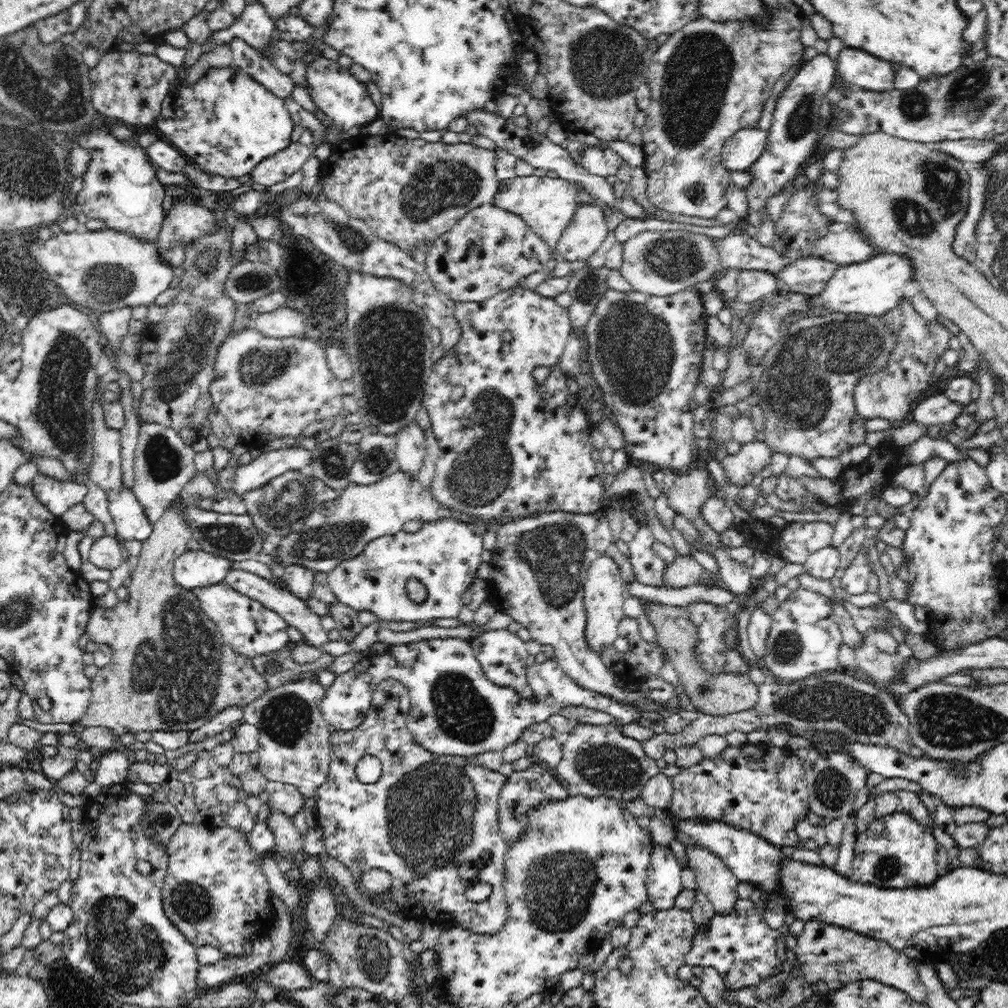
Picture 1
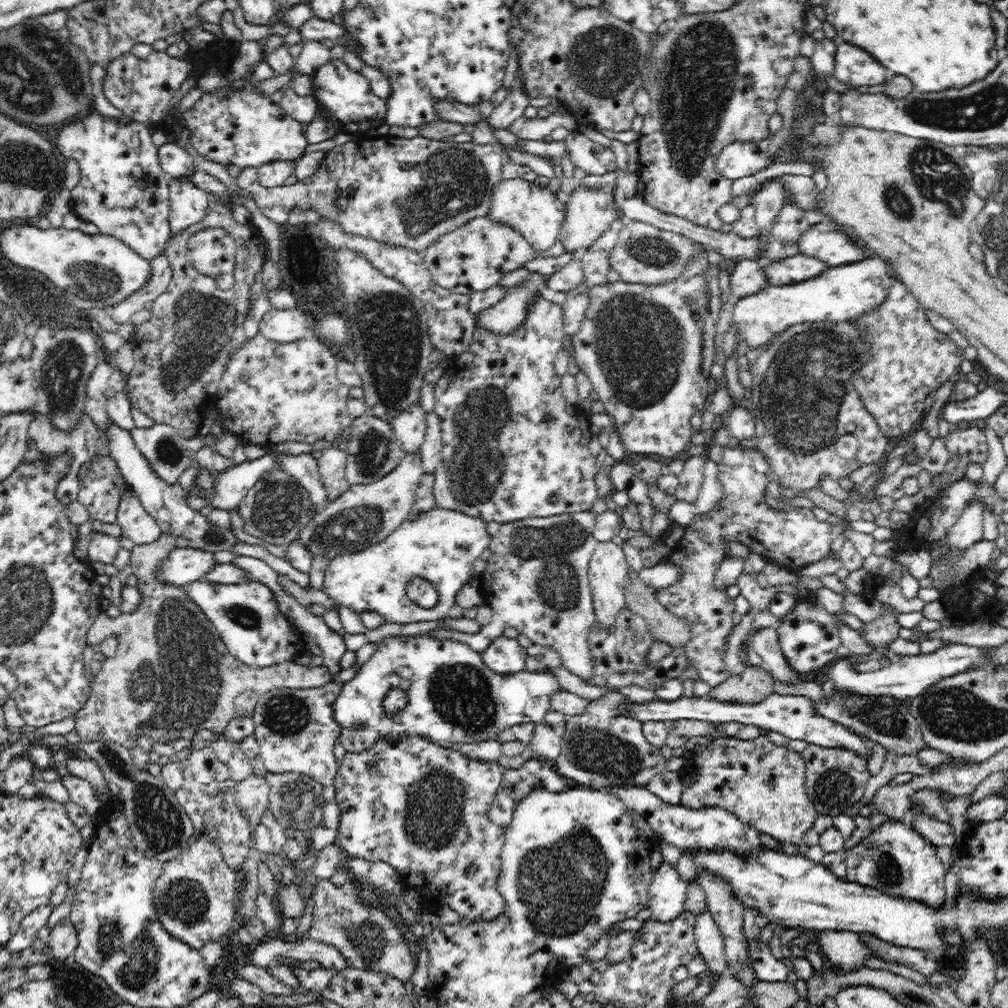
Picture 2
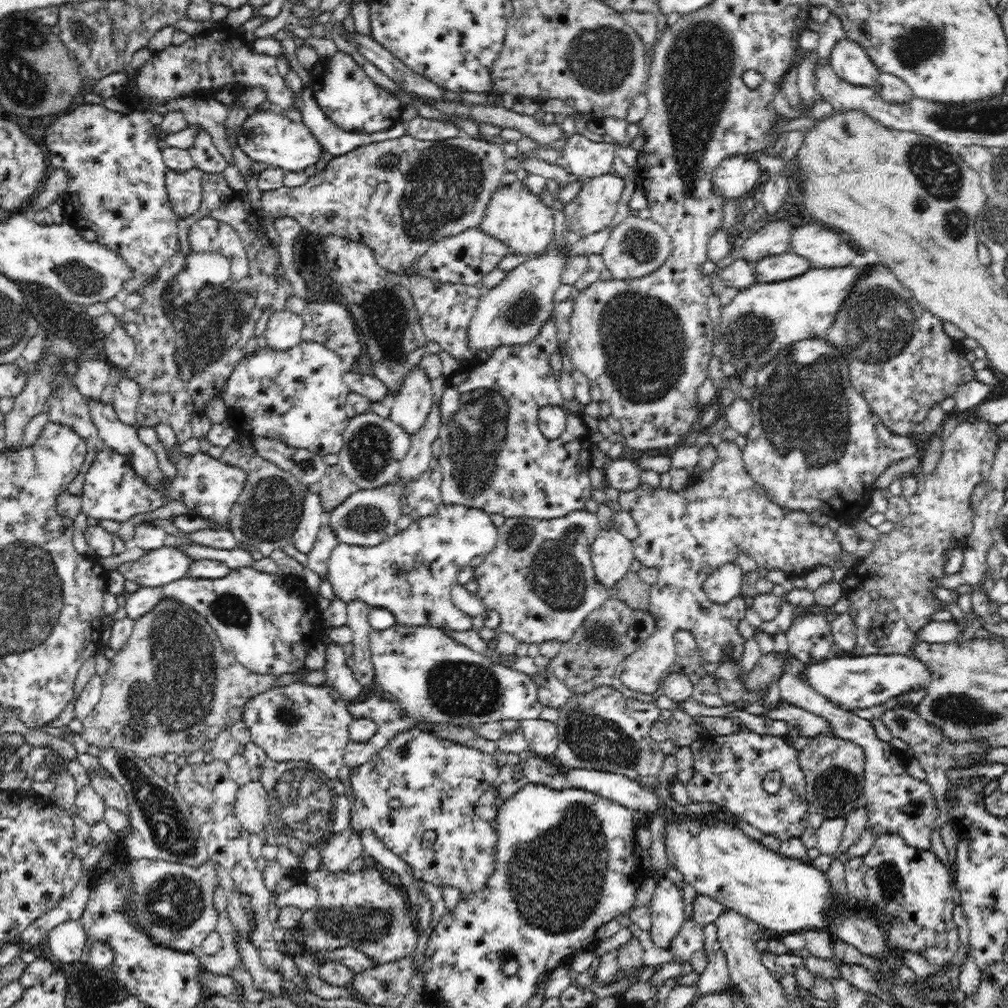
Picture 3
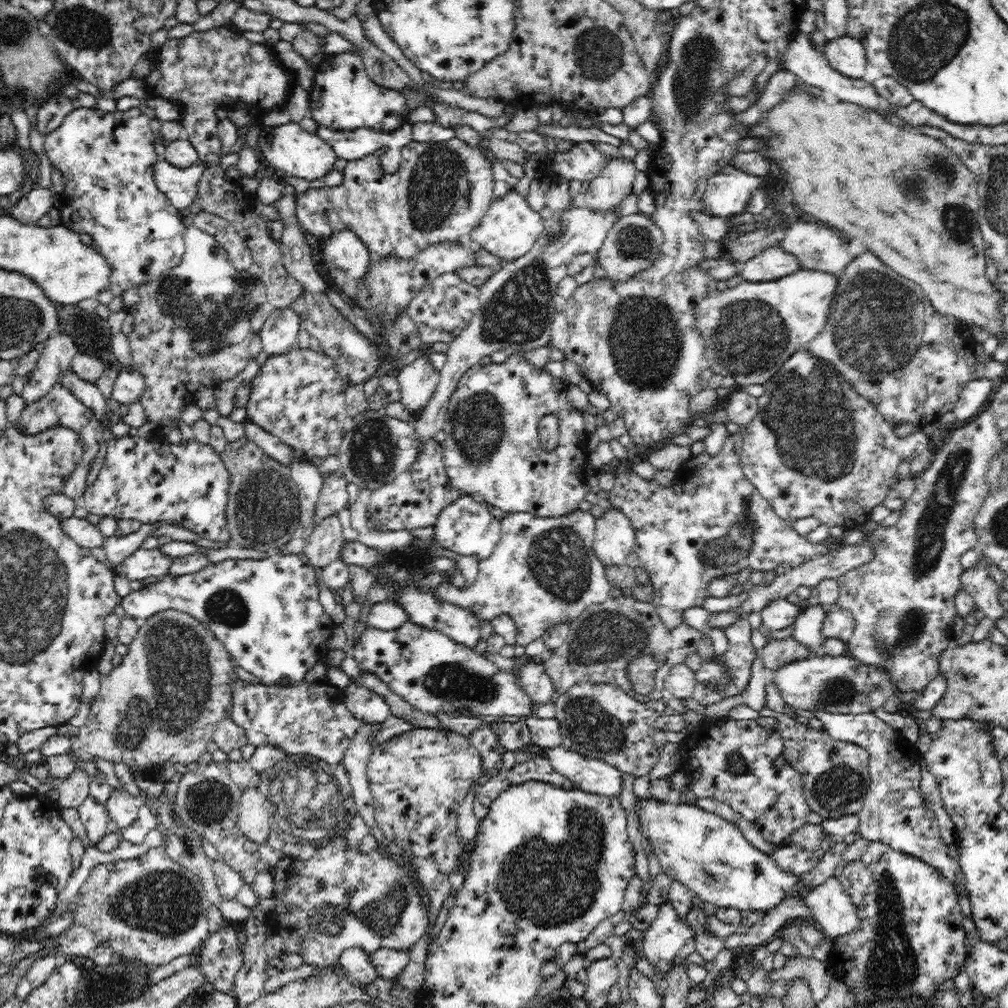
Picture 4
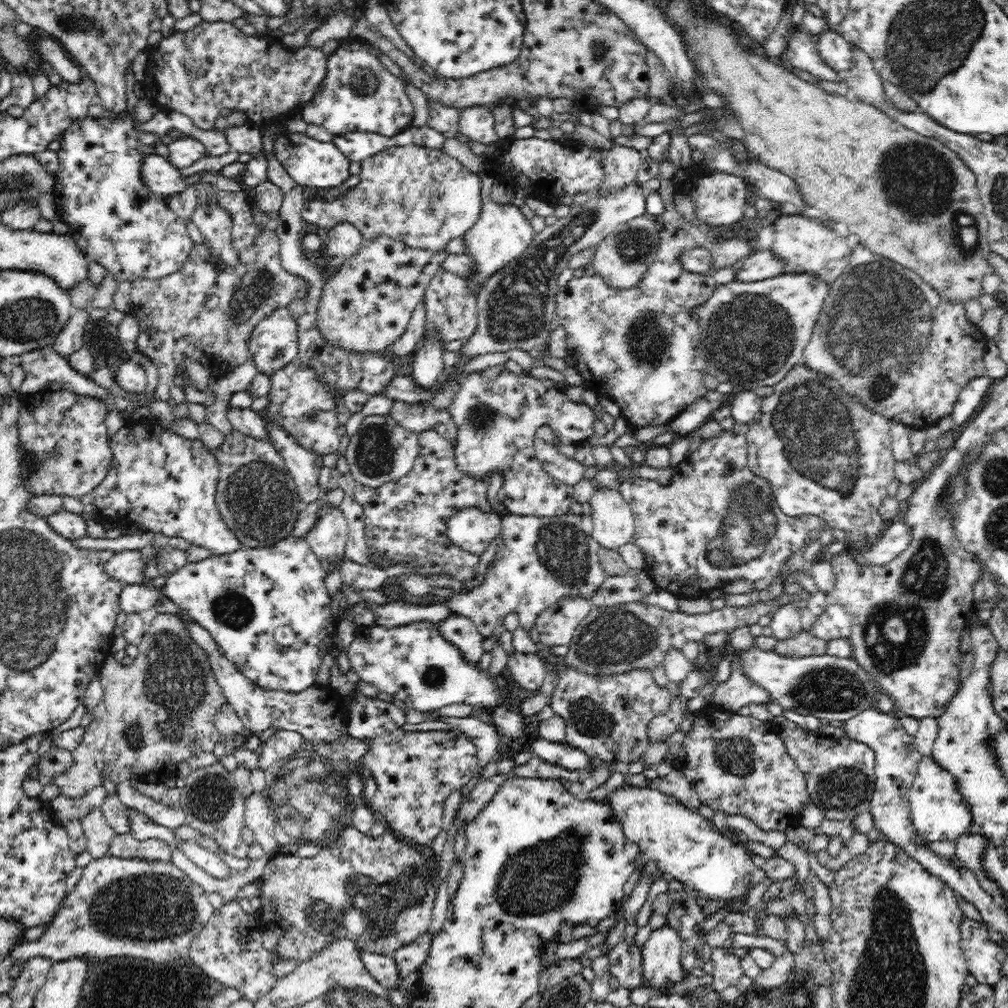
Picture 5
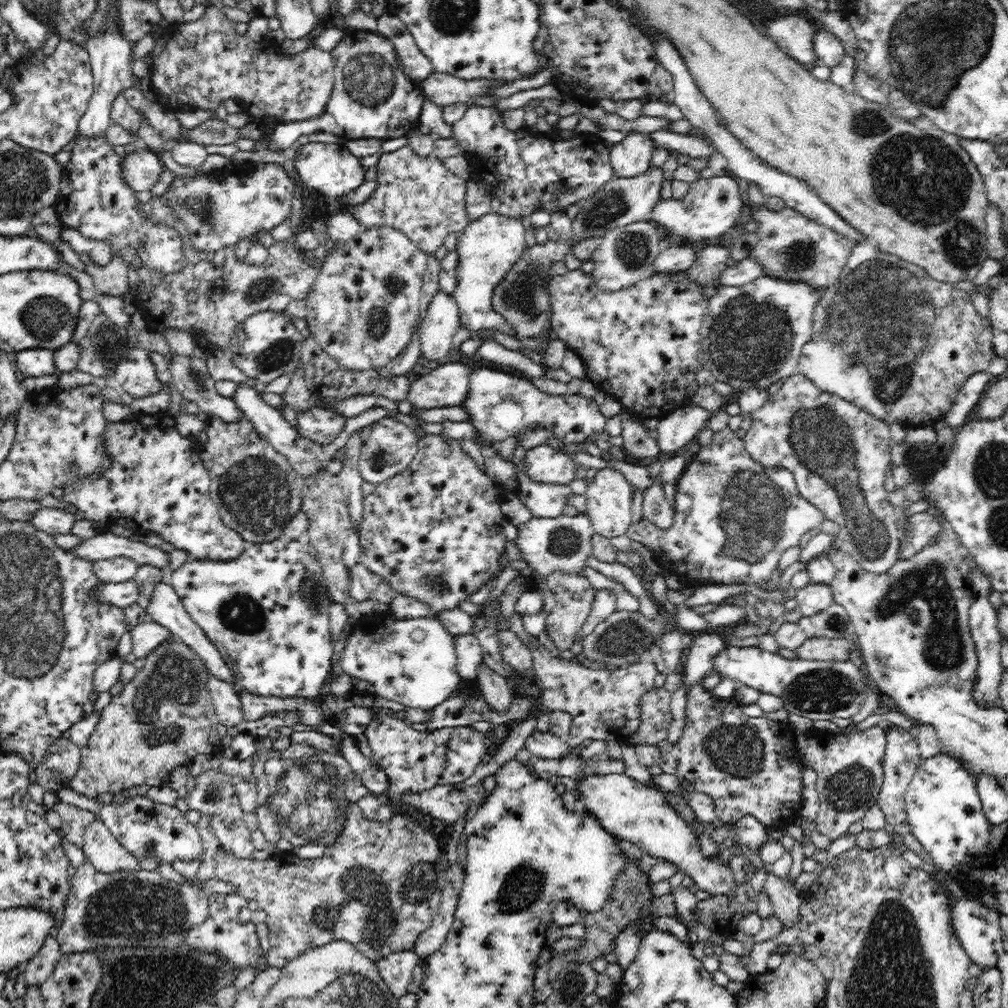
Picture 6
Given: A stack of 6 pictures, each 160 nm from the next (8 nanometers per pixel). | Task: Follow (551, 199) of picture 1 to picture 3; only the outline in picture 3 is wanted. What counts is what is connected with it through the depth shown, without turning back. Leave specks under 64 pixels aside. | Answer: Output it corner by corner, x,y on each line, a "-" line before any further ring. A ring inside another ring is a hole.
523,181
502,184
492,193
479,228
508,245
512,255
532,255
542,252
553,240
554,215
539,195
532,194

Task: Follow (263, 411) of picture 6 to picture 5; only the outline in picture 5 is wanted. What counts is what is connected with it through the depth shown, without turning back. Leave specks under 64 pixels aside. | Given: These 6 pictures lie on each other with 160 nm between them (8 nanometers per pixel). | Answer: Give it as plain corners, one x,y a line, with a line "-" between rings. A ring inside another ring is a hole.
267,424
267,431
269,441
282,455
284,467
296,484
300,501
307,505
318,500
330,488
333,469
324,466
322,456
308,451
278,425

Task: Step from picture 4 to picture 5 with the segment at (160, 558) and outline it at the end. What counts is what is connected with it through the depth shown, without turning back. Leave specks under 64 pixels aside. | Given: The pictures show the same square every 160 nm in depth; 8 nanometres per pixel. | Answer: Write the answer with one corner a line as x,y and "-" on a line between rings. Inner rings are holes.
123,550
114,553
108,562
104,563
104,570
116,580
128,585
141,584
141,574
146,566
140,550

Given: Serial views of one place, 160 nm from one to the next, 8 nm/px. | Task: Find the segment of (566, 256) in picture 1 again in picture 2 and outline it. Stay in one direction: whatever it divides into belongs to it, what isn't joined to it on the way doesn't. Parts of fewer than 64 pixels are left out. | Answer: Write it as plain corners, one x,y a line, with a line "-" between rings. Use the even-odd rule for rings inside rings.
577,187
565,203
565,219
560,229
559,239
566,252
579,254
592,246
604,231
616,220
616,204
612,192
592,187

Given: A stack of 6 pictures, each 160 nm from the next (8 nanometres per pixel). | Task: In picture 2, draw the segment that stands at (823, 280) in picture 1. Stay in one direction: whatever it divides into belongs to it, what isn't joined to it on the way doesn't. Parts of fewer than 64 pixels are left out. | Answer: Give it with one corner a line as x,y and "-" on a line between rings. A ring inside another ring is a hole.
798,253
763,265
767,281
772,286
790,286
820,276
829,266
820,259

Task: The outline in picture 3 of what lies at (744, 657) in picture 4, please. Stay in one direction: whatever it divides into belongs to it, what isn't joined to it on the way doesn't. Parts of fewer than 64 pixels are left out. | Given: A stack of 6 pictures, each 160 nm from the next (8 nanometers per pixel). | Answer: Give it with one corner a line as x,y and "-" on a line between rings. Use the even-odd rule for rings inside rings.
735,441
722,442
715,446
717,462
705,480
698,485
689,484
681,492
669,489
653,488
647,483
641,483
636,489
621,492
618,504
632,516
639,530
639,536
632,542
634,556
644,567
654,567
659,570
656,584
650,587
649,610
657,617
655,632
641,645
629,654
616,667
615,675
628,686
630,690
650,694
658,688
658,682
665,676
676,659
675,633
686,630
695,638
696,649
699,650
699,663
703,665
708,675
711,675
724,660
726,644
730,644
733,654
732,661
738,662
744,648
744,639
738,632
738,623
744,618
746,605
741,595
726,603
712,602
703,589
707,578
728,562
735,562
736,554
743,550
759,564
760,568
778,568
789,577
804,575
816,566
828,566
832,570
840,568
841,556
844,554
841,542
836,533
827,525
819,526
815,516
804,510
788,510
776,504
768,495
766,488
754,482
748,475
743,461
743,454

